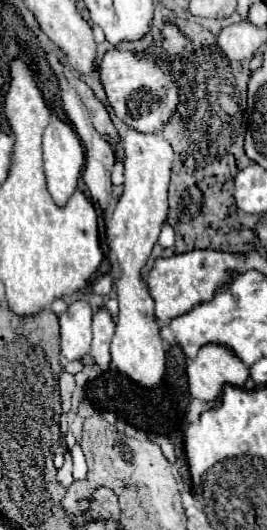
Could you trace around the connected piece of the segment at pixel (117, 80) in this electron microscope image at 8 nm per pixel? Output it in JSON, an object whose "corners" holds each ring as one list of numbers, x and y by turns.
{"corners":[[169,19,161,27,159,41,153,43,147,53,131,53,117,47,105,51,99,65,99,79,115,115,127,127,141,133,165,129,179,103,179,85,175,75,181,75,181,55,185,51,185,43,189,43,189,37]]}

